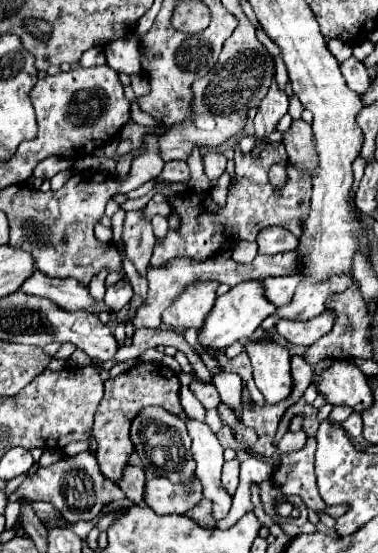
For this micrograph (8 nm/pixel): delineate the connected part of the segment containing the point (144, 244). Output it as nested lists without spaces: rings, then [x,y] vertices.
[[[131,211],[125,217],[125,255],[135,265],[141,277],[145,277],[145,271],[149,267],[149,259],[153,255],[155,247],[155,235],[149,221],[141,217],[141,211]]]

